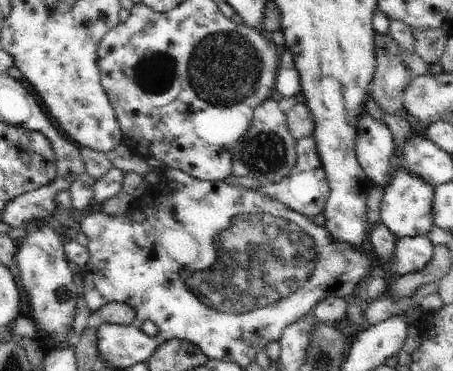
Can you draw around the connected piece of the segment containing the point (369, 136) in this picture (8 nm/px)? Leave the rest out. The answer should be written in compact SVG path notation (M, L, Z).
M364 112L356 119L356 156L371 187L383 186L391 168L395 145L390 129Z

